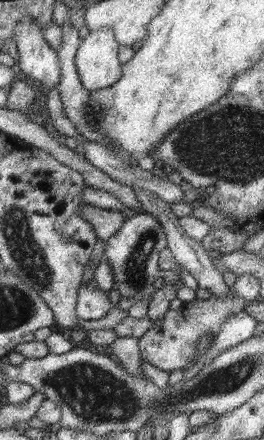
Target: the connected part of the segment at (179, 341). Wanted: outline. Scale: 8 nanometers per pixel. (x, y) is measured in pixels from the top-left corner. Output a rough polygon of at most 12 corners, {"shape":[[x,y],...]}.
{"shape":[[195,298],[138,338],[141,358],[182,370],[245,300]]}

